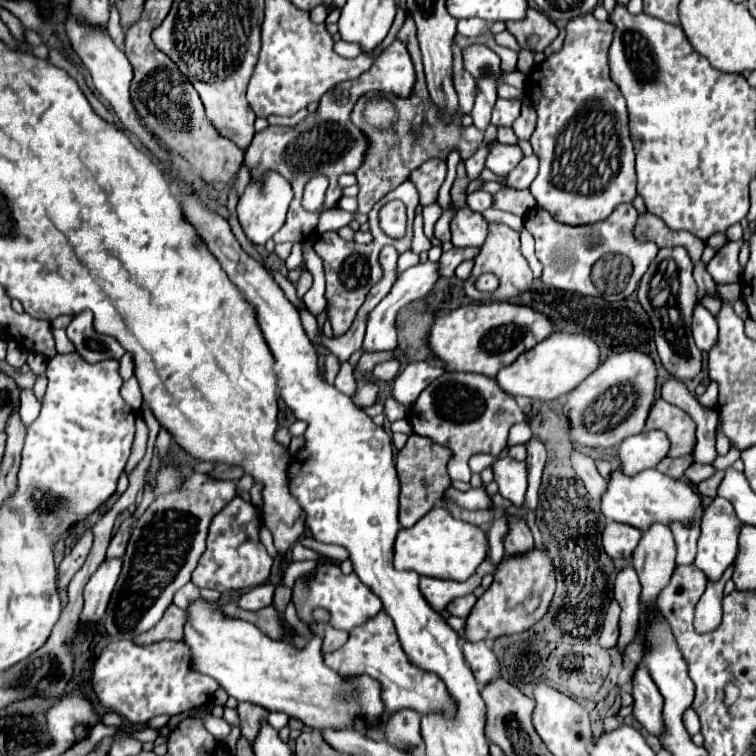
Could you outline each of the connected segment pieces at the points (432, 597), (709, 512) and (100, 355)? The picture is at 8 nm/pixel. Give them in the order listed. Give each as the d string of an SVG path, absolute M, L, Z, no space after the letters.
M486 558L486 562L482 562L482 566L478 566L478 572L472 574L466 582L446 582L440 578L420 578L420 590L424 594L424 598L428 600L428 604L440 612L446 608L446 604L458 596L466 596L470 592L474 592L474 588L480 586L484 574L494 574L496 564L490 562L490 558Z
M714 498L714 502L704 510L704 516L700 520L700 540L698 540L698 556L696 566L708 576L708 580L718 580L726 572L728 566L732 566L736 552L738 552L738 532L740 522L736 518L734 506L726 502L724 498Z
M90 310L80 312L78 316L72 318L70 326L66 328L68 338L76 346L76 352L86 360L86 362L102 362L108 358L122 358L124 348L118 344L116 338L98 334L92 328L92 314Z

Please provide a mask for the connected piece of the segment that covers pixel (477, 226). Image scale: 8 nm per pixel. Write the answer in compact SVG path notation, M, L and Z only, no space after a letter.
M468 206L454 212L454 218L450 220L450 232L452 232L452 244L462 246L482 246L488 234L488 220L484 220L482 214L472 212Z

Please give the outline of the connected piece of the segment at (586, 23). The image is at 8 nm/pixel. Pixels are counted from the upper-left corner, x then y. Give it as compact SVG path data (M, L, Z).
M592 14L574 18L566 26L562 50L548 56L526 78L526 90L538 112L538 124L530 144L534 154L540 158L540 172L530 186L530 192L538 200L538 206L550 210L558 222L570 226L600 222L608 218L618 204L632 202L636 196L634 148L628 130L628 110L622 92L610 78L608 66L608 48L612 36L614 24L610 20L598 22Z

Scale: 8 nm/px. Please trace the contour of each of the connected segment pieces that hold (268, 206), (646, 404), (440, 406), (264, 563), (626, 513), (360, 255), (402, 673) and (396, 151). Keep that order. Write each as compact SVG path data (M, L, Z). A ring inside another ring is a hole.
M268 170L262 178L250 180L238 200L238 206L236 206L238 220L240 220L248 240L254 244L264 244L268 238L272 238L282 228L282 224L286 220L290 200L292 200L290 182L286 178L282 178L278 172Z
M636 350L610 356L566 396L564 414L570 420L572 442L588 448L610 448L618 446L622 438L642 432L654 402L654 390L656 366L650 356Z
M444 372L426 386L426 390L422 390L414 408L408 410L408 420L416 434L426 436L454 452L448 462L450 478L470 482L468 458L478 452L498 456L508 446L510 428L514 424L528 422L528 416L512 396L500 390L496 380L482 374Z
M236 496L224 510L220 510L214 516L208 534L208 548L202 554L198 568L192 574L192 582L200 588L216 588L220 592L252 588L266 582L272 568L272 556L260 542L258 528L260 526L254 506Z
M614 468L608 482L608 490L602 498L602 512L608 520L634 526L640 532L646 532L654 522L660 522L664 526L670 526L672 522L690 526L692 522L698 520L700 510L702 510L702 496L696 494L686 480L674 480L658 472L656 468L640 472L636 478L624 476L618 468Z
M336 232L322 234L320 240L314 244L316 254L324 262L326 270L326 300L330 304L330 322L334 336L342 336L352 320L356 310L362 306L368 290L378 282L378 252L382 250L382 244L378 240L372 240L370 244L356 244L356 242L346 241Z
M384 612L378 614L378 618L370 618L370 622L364 622L362 626L350 630L346 644L334 652L322 652L322 658L326 660L326 666L334 668L334 672L344 680L364 674L380 682L380 696L384 702L384 714L380 716L380 720L406 708L418 712L420 716L442 714L444 718L454 718L456 714L456 702L450 698L444 682L436 674L418 670L406 658L406 652L402 650L402 644L398 642L398 634L394 630L394 622Z
M406 16L398 38L408 44L408 52L410 52L414 68L416 68L416 84L414 84L414 90L412 90L410 98L406 98L406 100L404 98L396 98L396 102L394 102L396 122L388 130L370 128L370 124L364 122L364 116L362 116L364 110L360 108L360 104L356 104L354 110L352 110L354 124L366 134L368 142L370 142L370 150L366 154L366 160L356 172L358 186L360 186L360 194L358 194L358 212L360 214L368 214L372 210L372 206L382 196L386 196L390 190L394 190L396 186L406 182L410 172L416 170L418 166L422 166L426 160L432 160L432 158L446 160L452 150L458 150L462 160L468 160L480 148L482 138L484 138L484 134L478 132L474 126L464 128L460 124L460 120L462 120L460 110L456 110L452 118L446 118L444 110L432 102L432 98L428 94L428 88L426 88L426 80L424 80L422 54L420 54L420 48L418 48L418 40L414 36L414 22L412 22L410 16ZM412 128L420 128L422 138L416 140L412 136Z

